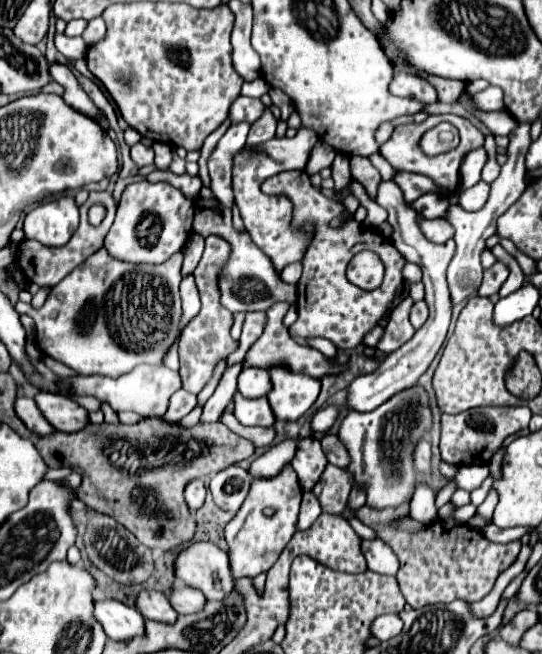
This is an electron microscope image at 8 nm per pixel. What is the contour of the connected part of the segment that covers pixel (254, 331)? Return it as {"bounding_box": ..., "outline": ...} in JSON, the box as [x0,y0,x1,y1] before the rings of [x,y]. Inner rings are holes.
{"bounding_box":[228,313,266,365],"outline":[[[246,313],[244,327],[242,327],[242,337],[240,337],[240,345],[238,345],[238,349],[230,355],[228,365],[238,363],[240,359],[246,357],[248,349],[250,349],[250,347],[256,343],[256,339],[262,335],[264,325],[266,325],[266,313]]]}

